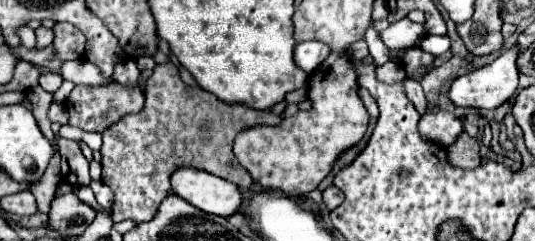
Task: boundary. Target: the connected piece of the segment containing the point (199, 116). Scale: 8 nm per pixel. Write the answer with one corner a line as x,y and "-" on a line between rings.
174,63
156,65
152,77
146,81
144,95
146,103
140,113
124,115
104,131
104,145
100,149
102,181
114,193
114,221
150,221
162,197
172,191
170,175
176,167
204,169
242,189
252,185
250,173
232,153
232,141
250,125
278,125
282,121
280,115
248,105
230,105
202,89
196,89
194,95
194,87
180,79
180,71

